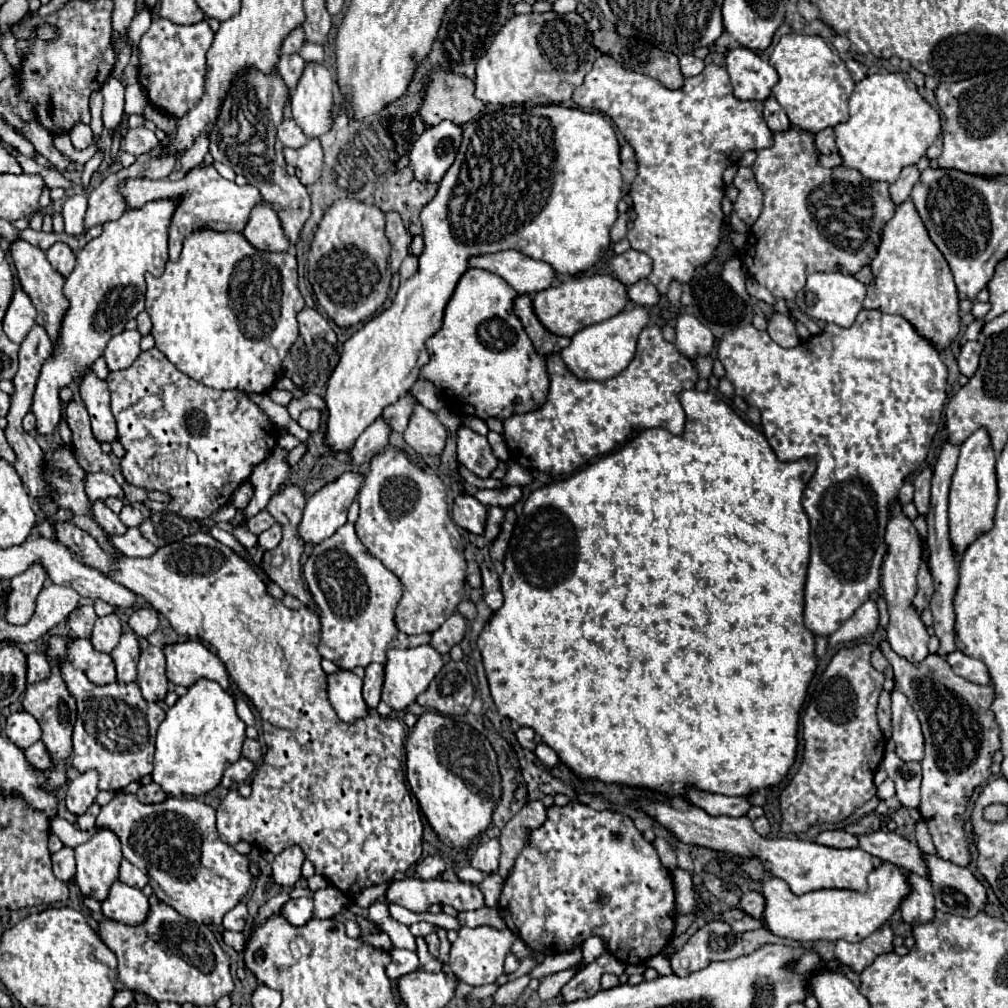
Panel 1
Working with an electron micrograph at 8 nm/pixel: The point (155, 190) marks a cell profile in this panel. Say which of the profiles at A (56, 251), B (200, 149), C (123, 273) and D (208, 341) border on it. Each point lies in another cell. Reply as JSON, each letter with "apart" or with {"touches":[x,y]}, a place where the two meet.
{"A":"apart","B":{"touches":[192,168]},"C":{"touches":[154,200]},"D":{"touches":[203,228]}}

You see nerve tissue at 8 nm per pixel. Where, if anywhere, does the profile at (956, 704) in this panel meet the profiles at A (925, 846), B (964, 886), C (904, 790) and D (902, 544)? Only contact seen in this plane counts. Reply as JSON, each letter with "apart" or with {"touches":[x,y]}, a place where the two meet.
{"A":{"touches":[930,834]},"B":{"touches":[950,860]},"C":{"touches":[920,784]},"D":{"touches":[905,658]}}

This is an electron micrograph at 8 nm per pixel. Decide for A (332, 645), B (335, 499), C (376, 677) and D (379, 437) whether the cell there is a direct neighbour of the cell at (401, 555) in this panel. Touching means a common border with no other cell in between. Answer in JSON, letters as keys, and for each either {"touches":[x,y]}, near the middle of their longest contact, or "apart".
{"A":{"touches":[393,574]},"B":{"touches":[359,487]},"C":"apart","D":{"touches":[378,452]}}

